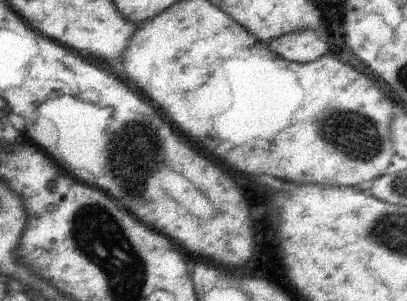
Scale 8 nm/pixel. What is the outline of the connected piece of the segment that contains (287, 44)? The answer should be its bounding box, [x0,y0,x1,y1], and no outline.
[267,30,328,63]

